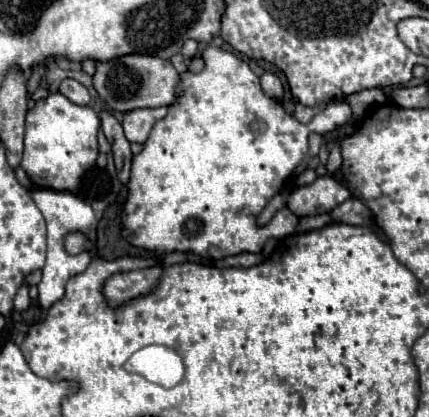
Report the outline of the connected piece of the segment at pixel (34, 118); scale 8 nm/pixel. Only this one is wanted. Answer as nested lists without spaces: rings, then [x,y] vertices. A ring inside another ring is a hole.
[[[50,93],[46,99],[36,101],[34,109],[26,115],[24,157],[20,165],[38,187],[76,193],[84,171],[96,165],[98,129],[100,119],[88,105],[76,105],[62,93]]]

